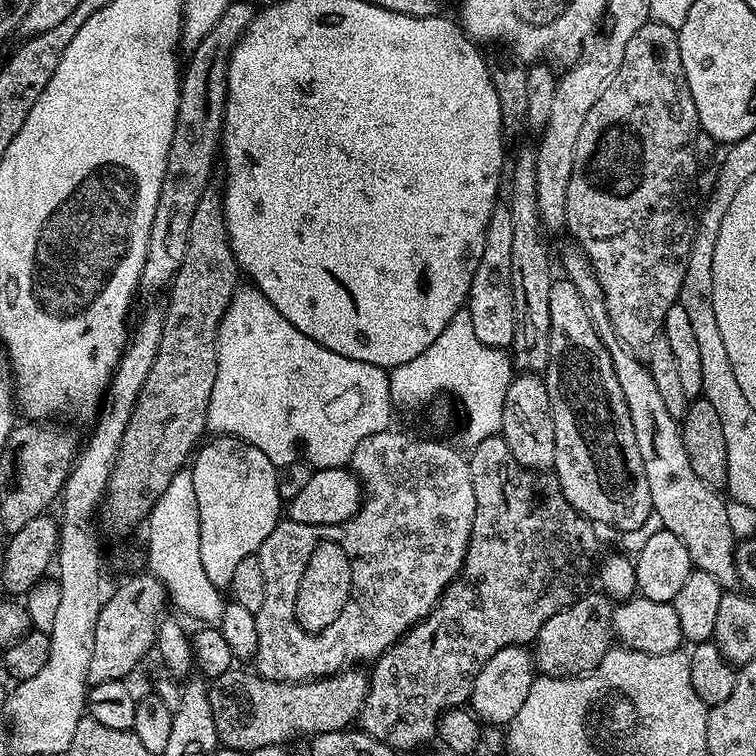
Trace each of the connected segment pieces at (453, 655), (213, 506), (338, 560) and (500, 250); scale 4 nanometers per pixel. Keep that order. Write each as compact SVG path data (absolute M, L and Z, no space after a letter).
M501 435L478 442L471 452L467 462L476 509L464 564L440 595L432 613L391 644L370 668L368 693L358 728L397 750L420 748L435 741L441 714L471 701L474 678L478 678L482 666L498 650L531 645L546 621L583 596L589 587L588 571L594 568L594 560L592 564L588 556L600 548L597 525L570 506L559 475L522 466L510 454L510 446L506 446Z
M219 435L212 440L199 447L190 468L198 501L199 544L220 544L220 548L228 548L228 544L240 544L240 548L244 548L245 557L253 556L282 518L282 501L277 486L278 466L270 462L270 458L252 443L235 436Z
M308 524L310 530L310 558L302 566L300 578L294 582L296 596L292 598L292 620L300 632L306 628L324 630L332 620L338 620L346 606L350 604L350 590L354 584L354 572L350 572L350 552L336 536L318 536L314 524Z
M497 206L490 214L490 226L486 226L482 258L478 262L478 270L474 270L466 301L466 310L470 314L470 322L474 322L474 334L478 334L478 342L505 350L511 349L514 342L514 290L510 274L512 243L510 210L507 206Z

